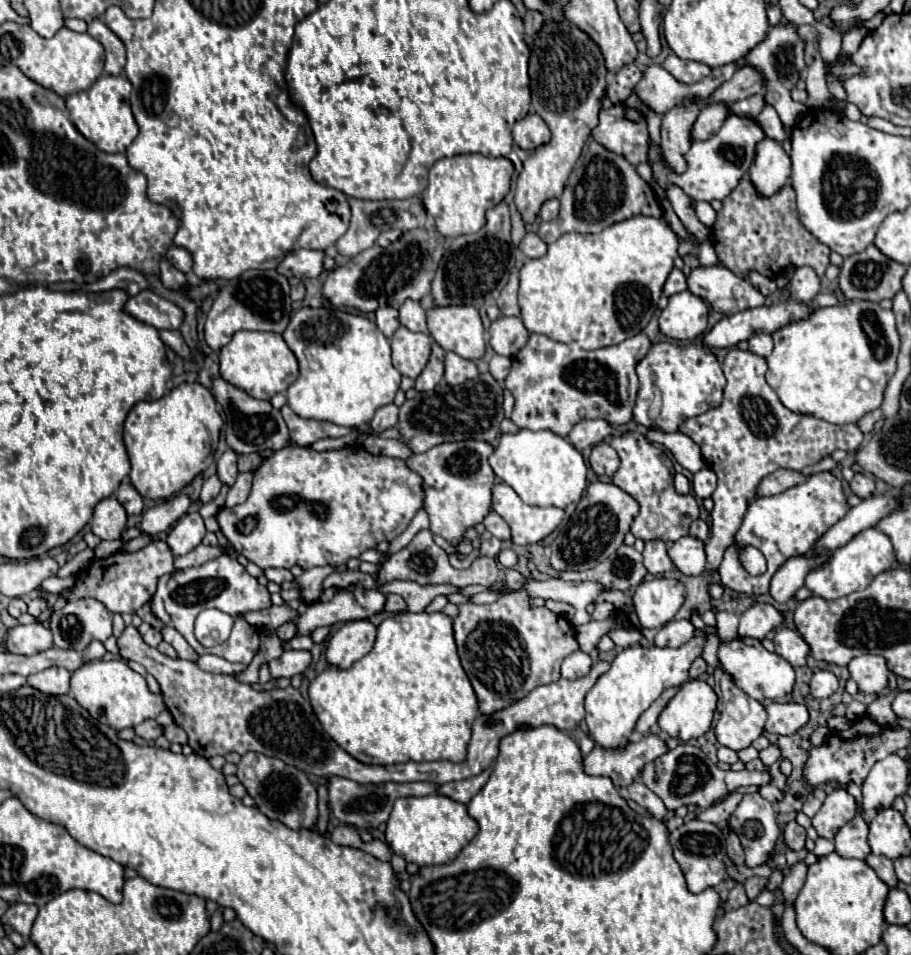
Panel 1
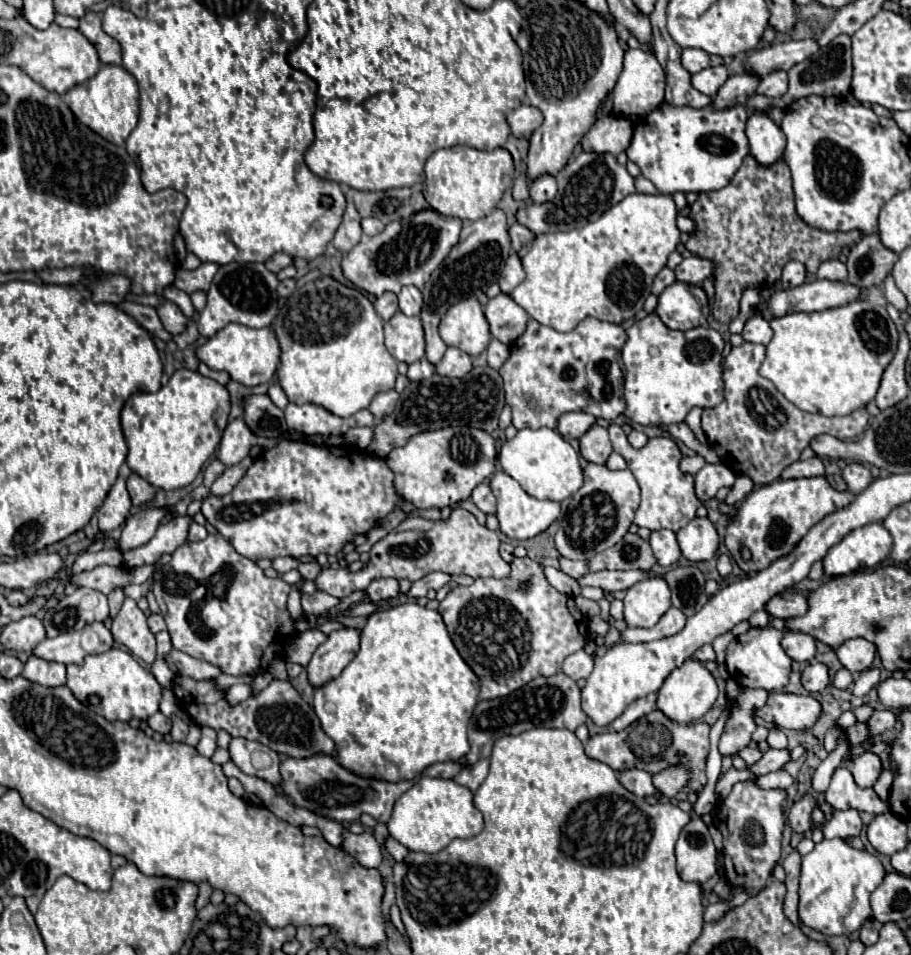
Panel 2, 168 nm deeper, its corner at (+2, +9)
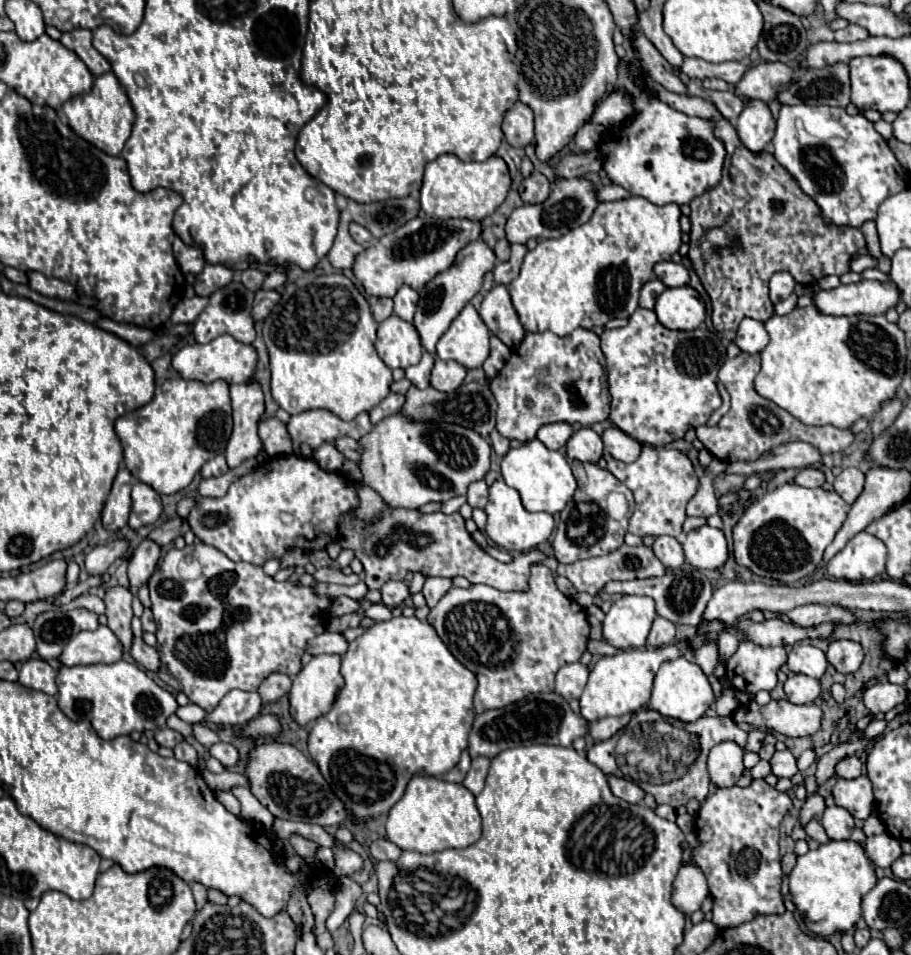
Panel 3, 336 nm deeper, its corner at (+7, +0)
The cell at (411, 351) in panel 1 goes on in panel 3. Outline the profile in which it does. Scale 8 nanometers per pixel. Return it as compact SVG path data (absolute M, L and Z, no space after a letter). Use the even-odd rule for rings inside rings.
M396 314L378 326L376 352L388 368L408 368L422 358L422 344L414 324L404 322Z

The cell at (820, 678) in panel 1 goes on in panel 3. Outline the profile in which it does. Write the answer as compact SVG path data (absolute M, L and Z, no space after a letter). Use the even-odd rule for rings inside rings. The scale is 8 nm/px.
M792 674L784 682L784 692L792 704L810 704L820 696L820 682L806 674Z

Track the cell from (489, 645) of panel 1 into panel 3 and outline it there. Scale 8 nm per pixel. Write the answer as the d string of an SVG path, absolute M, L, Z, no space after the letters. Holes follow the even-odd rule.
M544 564L530 566L526 592L500 592L486 584L472 584L470 588L452 586L430 610L428 624L434 626L434 630L448 646L448 650L454 654L454 658L476 674L478 678L478 690L474 694L476 714L482 714L484 710L504 708L512 702L526 698L528 694L552 692L556 672L562 666L580 660L590 636L586 608L582 608L576 600L568 598L556 588L554 576L550 568L546 568Z

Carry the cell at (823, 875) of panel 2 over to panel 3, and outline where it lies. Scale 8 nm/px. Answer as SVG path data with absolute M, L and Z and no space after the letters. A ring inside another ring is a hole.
M828 840L816 850L798 856L790 872L792 902L804 916L808 930L816 936L830 936L834 932L848 932L862 916L862 896L876 886L874 866L870 864L864 848L854 840Z

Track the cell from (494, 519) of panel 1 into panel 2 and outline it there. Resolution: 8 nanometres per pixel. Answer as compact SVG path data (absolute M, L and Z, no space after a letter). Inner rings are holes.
M481 483L473 489L473 495L471 495L471 501L485 513L485 515L495 515L497 511L497 501L495 501L495 495L491 493L491 487L487 483Z

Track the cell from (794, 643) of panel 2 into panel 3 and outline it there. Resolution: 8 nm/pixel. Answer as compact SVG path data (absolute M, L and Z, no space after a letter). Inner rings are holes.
M794 644L788 654L786 666L792 672L800 672L820 680L828 664L826 664L826 654L820 648L812 644Z

